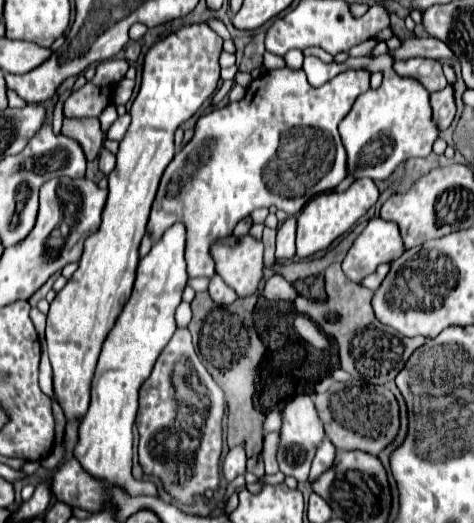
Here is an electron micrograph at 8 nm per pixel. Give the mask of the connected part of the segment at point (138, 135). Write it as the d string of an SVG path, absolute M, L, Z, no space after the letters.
M184 26L154 44L144 60L142 86L130 108L132 124L120 142L116 168L108 174L108 198L100 228L84 242L80 266L56 294L48 312L46 346L54 370L54 392L66 420L78 420L90 404L90 382L102 342L128 302L138 266L138 248L146 234L150 206L160 176L174 158L174 132L216 90L220 78L218 56L223 39L208 26Z

